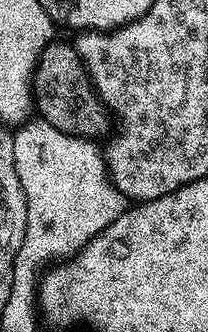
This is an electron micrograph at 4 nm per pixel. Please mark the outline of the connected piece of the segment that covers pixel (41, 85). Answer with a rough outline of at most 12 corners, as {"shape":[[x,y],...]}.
{"shape":[[52,40],[33,79],[42,121],[99,140],[104,105],[70,41]]}

